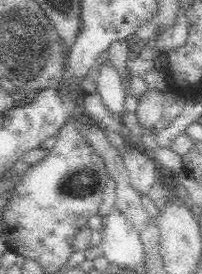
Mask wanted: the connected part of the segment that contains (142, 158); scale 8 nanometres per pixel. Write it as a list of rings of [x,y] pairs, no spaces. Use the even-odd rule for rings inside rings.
[[[123,145],[126,148],[123,162],[128,170],[129,180],[138,195],[147,195],[152,191],[152,185],[156,183],[156,166],[152,158],[147,156],[138,147]]]

